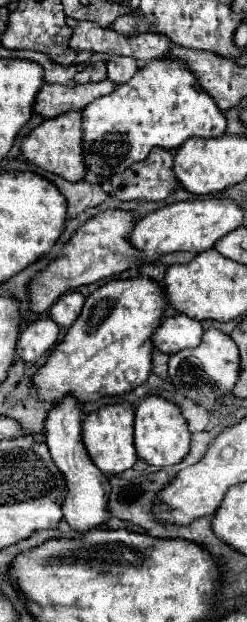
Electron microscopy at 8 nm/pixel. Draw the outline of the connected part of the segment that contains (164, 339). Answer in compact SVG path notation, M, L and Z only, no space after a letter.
M177 314L177 316L163 318L159 328L153 332L151 342L155 350L163 354L175 354L183 348L199 346L201 336L203 336L201 322L195 322L193 318Z

